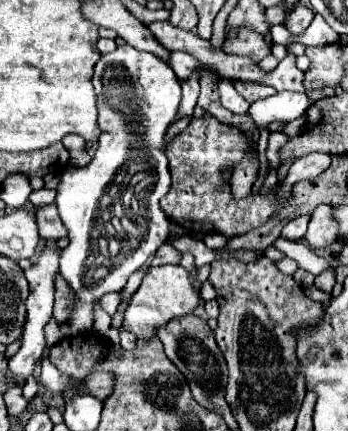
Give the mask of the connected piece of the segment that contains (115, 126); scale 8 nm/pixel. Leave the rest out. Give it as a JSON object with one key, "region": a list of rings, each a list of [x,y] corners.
{"region":[[[124,44],[110,54],[102,54],[94,66],[92,84],[96,90],[98,124],[102,130],[96,156],[84,168],[66,168],[56,188],[56,206],[70,238],[70,244],[60,254],[60,274],[68,280],[76,294],[74,312],[70,316],[72,336],[92,328],[92,304],[108,292],[122,290],[130,274],[138,272],[168,240],[172,226],[158,202],[170,192],[172,186],[168,158],[164,152],[164,136],[178,114],[182,98],[180,82],[174,70],[156,54]]]}

